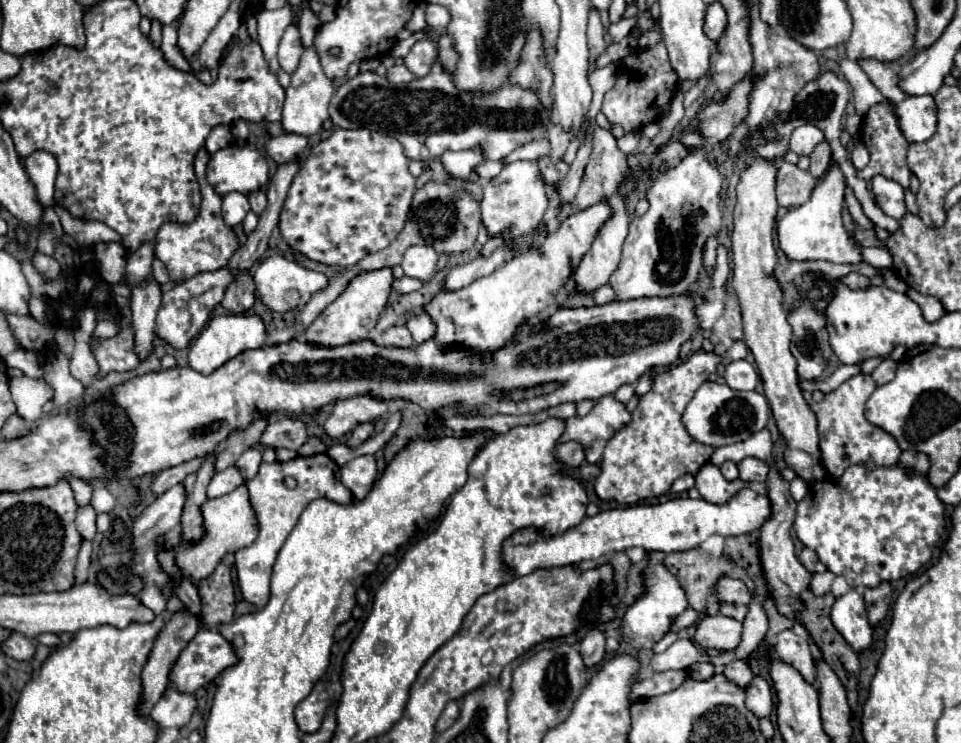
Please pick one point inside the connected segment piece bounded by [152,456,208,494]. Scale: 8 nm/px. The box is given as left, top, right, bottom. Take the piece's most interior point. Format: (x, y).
(170, 477)

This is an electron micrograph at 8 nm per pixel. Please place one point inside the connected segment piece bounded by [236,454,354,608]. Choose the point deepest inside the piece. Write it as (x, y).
(278, 507)

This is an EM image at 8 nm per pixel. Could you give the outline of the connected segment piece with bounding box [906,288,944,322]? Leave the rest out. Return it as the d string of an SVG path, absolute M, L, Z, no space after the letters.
M912 288L906 294L922 308L922 316L926 322L936 322L940 316L944 316L944 306L940 302L936 302L934 296L924 296Z

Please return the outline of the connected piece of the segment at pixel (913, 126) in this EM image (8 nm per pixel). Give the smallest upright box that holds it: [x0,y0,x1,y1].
[896,94,938,142]

